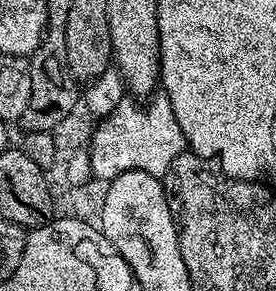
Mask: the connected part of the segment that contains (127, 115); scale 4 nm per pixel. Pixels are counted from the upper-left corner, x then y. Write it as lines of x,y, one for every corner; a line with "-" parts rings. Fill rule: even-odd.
157,93
152,96
151,101
145,103
146,107
140,107
139,104
141,103
125,97
122,103
110,115
102,118
94,128
87,147
89,167
93,170
92,178
112,181
128,171
146,171
163,177
171,161
175,161
175,157
179,157
179,153
186,150
183,129
179,129
179,121
175,121
175,113
168,97

